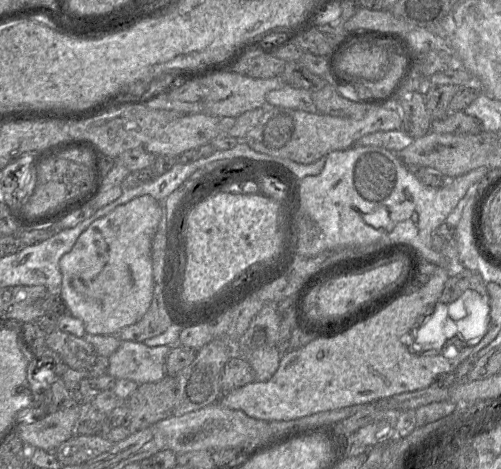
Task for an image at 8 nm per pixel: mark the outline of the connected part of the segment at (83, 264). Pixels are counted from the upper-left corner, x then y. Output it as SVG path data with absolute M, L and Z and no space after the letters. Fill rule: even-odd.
M149 195L136 197L91 223L80 234L72 249L61 257L60 295L67 305L67 312L83 322L86 333L113 335L138 322L150 307L154 295L151 243L160 219L160 202Z

